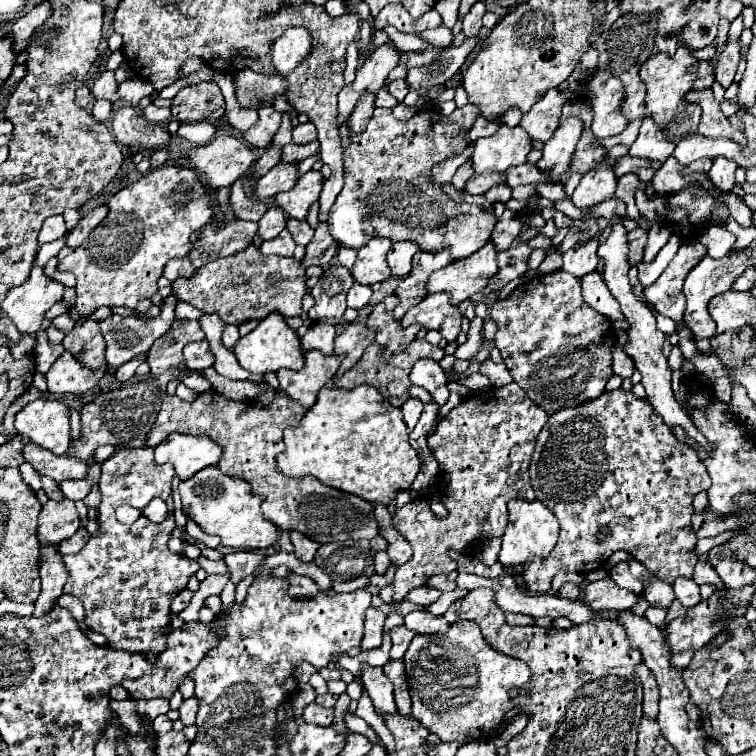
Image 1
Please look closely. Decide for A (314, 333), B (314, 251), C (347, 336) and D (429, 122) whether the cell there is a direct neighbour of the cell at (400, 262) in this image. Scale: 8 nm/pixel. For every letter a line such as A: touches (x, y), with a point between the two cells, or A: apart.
A: apart
B: apart
C: apart
D: touches (408, 240)

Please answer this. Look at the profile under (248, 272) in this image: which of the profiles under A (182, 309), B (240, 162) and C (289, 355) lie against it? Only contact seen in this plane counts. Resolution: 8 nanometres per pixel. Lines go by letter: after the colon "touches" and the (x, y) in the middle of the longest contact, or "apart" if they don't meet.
A: touches (192, 305)
B: apart
C: touches (272, 313)

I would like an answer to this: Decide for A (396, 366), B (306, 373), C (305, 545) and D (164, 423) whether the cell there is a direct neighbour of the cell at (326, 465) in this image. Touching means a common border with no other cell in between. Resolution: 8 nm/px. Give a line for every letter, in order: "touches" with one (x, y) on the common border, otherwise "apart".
A: touches (369, 385)
B: touches (317, 396)
C: apart
D: touches (310, 475)

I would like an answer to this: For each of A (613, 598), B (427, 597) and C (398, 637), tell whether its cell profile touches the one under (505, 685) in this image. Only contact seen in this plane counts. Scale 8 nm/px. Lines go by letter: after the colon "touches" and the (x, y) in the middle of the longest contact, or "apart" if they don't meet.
A: apart
B: apart
C: touches (408, 646)

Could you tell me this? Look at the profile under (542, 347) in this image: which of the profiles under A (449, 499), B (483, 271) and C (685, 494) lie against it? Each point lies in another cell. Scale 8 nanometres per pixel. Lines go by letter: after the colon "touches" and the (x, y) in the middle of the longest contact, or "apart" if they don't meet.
A: touches (531, 398)
B: apart
C: touches (578, 403)

